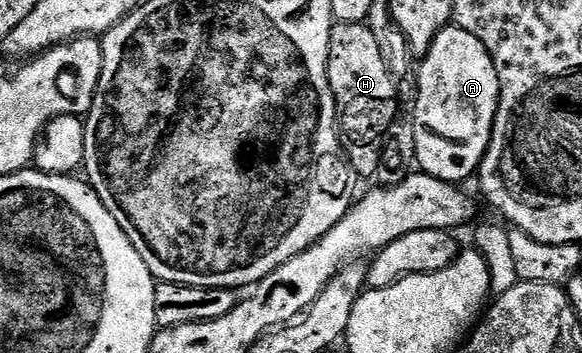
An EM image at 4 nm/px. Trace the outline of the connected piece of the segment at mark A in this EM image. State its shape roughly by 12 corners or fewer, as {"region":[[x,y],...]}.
{"region":[[450,24],[420,59],[420,173],[481,169],[501,99],[487,48]]}

